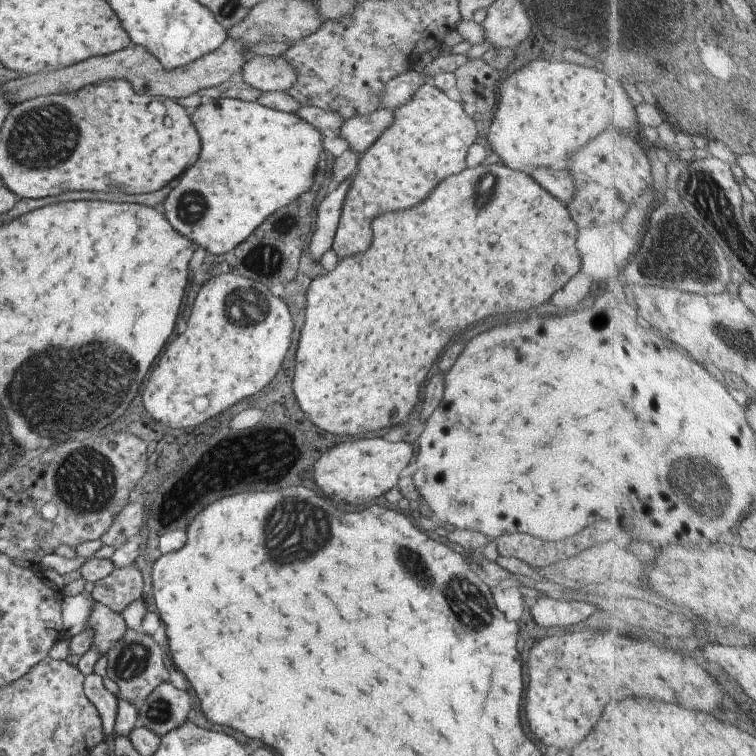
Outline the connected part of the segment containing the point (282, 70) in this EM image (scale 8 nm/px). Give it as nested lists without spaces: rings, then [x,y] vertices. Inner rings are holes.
[[[260,55],[247,59],[240,68],[239,80],[258,90],[287,90],[296,79],[296,72],[284,56]]]

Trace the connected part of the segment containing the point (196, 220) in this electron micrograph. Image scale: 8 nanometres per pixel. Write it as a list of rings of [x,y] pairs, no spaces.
[[[237,99],[204,100],[195,107],[193,114],[190,114],[189,117],[191,118],[191,122],[193,122],[193,128],[195,128],[195,132],[197,132],[197,136],[200,140],[199,156],[197,156],[195,164],[191,166],[191,170],[187,168],[187,170],[179,176],[179,180],[175,182],[175,186],[169,190],[169,194],[165,196],[159,206],[163,208],[163,216],[169,220],[171,228],[173,228],[175,232],[179,232],[181,236],[194,242],[197,247],[203,247],[208,253],[213,255],[223,254],[223,252],[229,252],[229,250],[233,250],[235,246],[241,244],[271,212],[275,212],[277,208],[289,204],[311,186],[316,166],[322,164],[322,136],[297,115],[272,110],[257,104],[255,101],[249,102]]]

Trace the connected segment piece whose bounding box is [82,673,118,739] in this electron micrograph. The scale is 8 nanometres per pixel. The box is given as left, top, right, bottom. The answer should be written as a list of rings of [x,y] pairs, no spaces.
[[[94,673],[84,676],[82,687],[83,695],[97,710],[99,720],[101,721],[101,732],[104,739],[106,739],[113,732],[117,697],[114,697],[104,688],[102,677]]]

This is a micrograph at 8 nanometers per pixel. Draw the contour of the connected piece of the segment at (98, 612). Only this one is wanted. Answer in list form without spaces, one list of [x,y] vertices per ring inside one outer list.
[[[95,602],[91,610],[89,620],[85,628],[95,629],[91,645],[95,645],[101,655],[106,654],[106,650],[116,641],[124,632],[126,626],[119,613],[112,611],[110,608]]]

